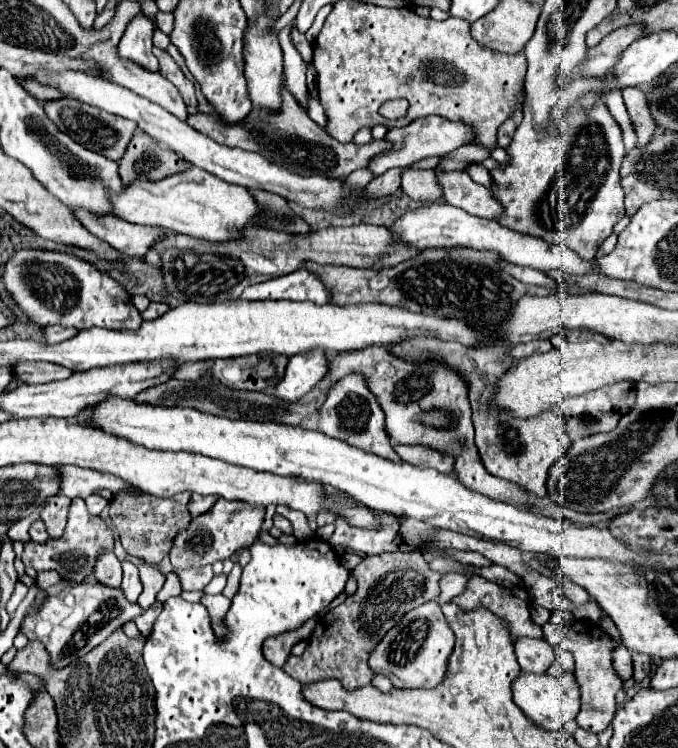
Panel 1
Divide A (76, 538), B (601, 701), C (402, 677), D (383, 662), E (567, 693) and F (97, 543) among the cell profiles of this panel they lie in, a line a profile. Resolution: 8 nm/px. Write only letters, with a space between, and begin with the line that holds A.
A F
B
C D
E

